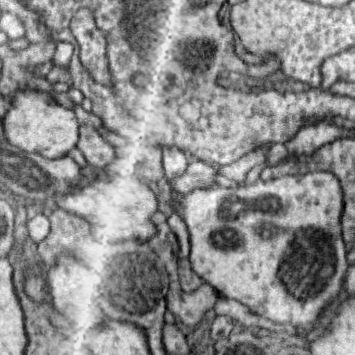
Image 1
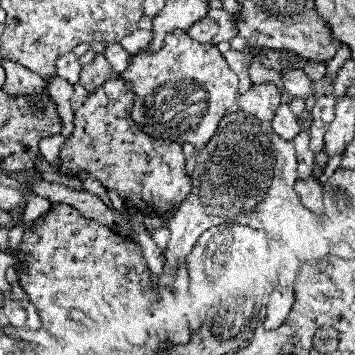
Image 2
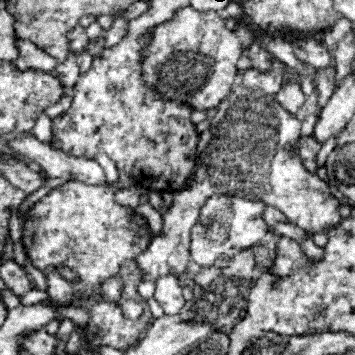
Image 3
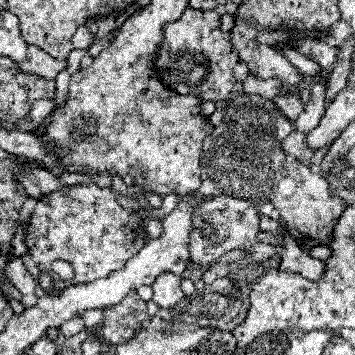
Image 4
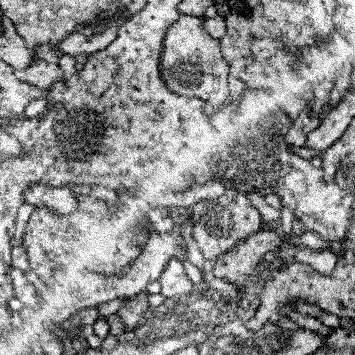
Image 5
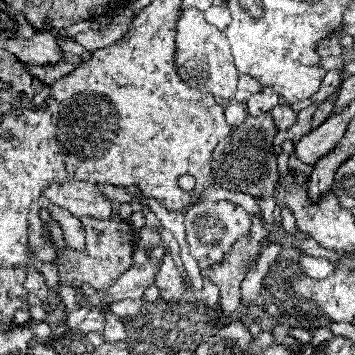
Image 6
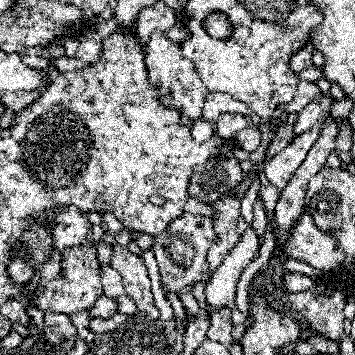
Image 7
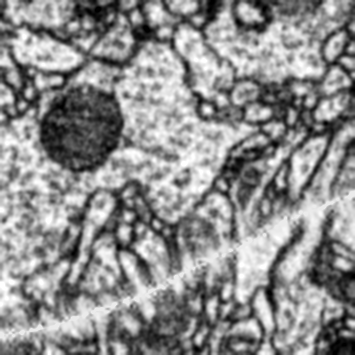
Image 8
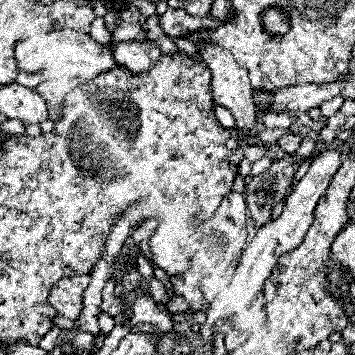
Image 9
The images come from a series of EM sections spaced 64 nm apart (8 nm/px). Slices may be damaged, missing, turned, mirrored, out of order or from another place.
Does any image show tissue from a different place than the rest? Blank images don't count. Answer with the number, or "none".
1

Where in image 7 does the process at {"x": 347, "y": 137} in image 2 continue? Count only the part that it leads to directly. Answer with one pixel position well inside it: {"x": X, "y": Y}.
{"x": 279, "y": 170}

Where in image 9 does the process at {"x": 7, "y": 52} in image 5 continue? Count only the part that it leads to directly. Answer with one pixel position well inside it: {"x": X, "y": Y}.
{"x": 65, "y": 51}

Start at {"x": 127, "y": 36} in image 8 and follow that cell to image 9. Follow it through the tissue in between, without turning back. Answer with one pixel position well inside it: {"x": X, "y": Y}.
{"x": 136, "y": 57}

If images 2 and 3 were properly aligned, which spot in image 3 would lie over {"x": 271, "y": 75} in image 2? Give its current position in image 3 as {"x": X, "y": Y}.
{"x": 274, "y": 44}

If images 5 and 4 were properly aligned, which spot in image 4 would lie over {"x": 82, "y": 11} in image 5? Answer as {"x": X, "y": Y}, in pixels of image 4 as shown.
{"x": 89, "y": 5}

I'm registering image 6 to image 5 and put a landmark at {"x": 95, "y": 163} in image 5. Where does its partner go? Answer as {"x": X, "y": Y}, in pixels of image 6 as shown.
{"x": 102, "y": 157}

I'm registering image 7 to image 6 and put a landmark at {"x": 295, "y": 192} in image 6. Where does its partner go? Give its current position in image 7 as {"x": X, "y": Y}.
{"x": 265, "y": 208}

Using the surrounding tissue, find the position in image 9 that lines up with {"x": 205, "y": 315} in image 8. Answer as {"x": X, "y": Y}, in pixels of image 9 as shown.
{"x": 210, "y": 336}

